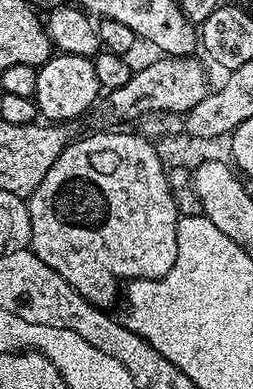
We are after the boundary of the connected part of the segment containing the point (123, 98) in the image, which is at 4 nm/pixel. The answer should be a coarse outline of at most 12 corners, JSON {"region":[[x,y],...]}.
{"region":[[199,57],[169,58],[107,91],[114,117],[183,116],[209,94]]}

